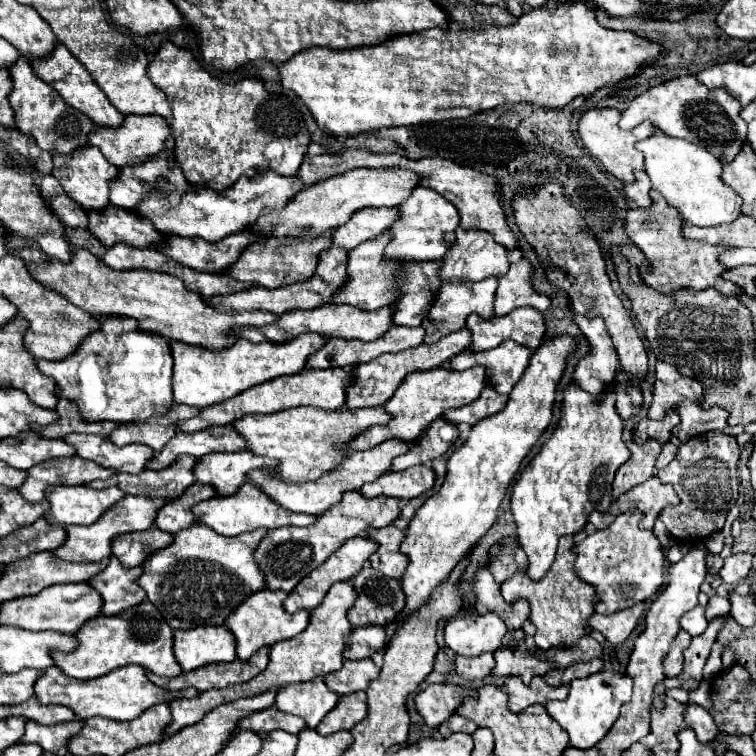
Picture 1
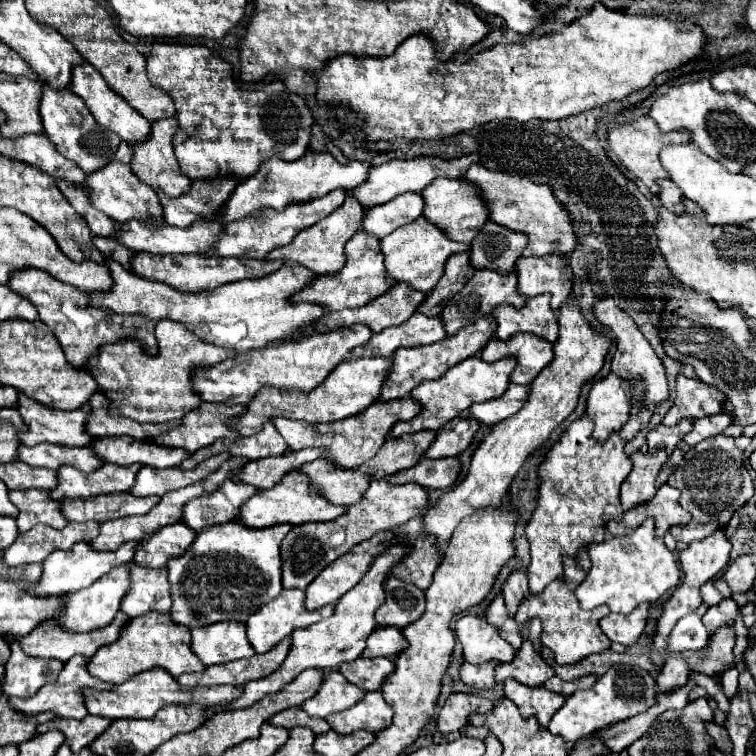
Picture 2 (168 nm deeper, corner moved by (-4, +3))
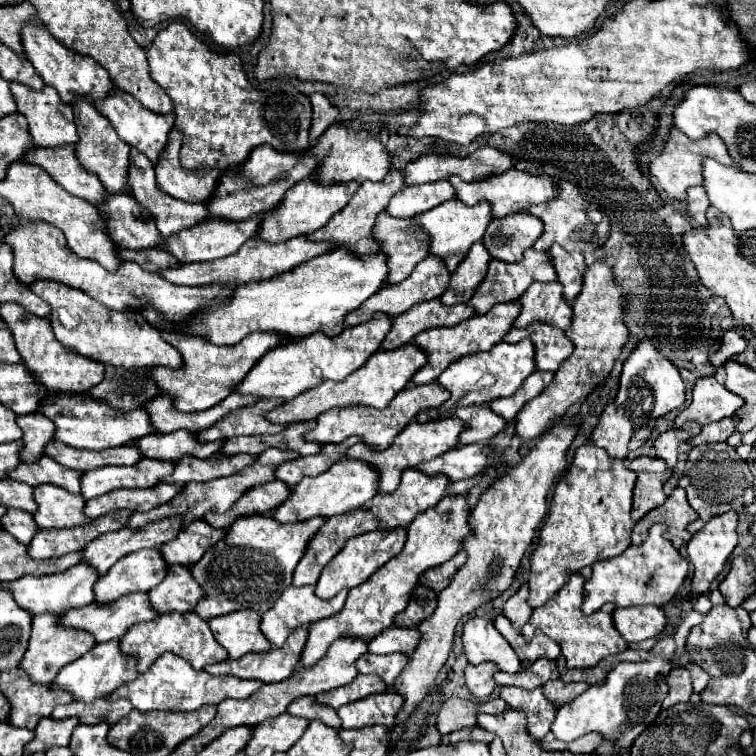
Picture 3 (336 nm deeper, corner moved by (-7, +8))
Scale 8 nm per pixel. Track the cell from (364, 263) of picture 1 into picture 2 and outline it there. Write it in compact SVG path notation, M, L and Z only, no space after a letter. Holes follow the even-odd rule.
M418 217L416 221L392 231L382 239L382 251L386 261L386 271L394 281L404 281L410 287L418 291L432 291L436 283L440 281L444 273L444 265L450 255L470 251L470 243L460 243L448 239L448 235L442 229L436 229L430 221L424 221L424 217Z

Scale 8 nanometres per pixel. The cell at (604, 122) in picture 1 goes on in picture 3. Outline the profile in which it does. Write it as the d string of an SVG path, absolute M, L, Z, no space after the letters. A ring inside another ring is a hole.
M671 128L663 150L655 156L655 160L649 162L649 172L651 172L651 176L657 178L657 182L659 182L661 188L667 192L669 198L685 200L685 198L687 198L687 194L685 194L687 188L701 184L701 158L707 156L707 154L717 152L717 146L719 146L717 160L719 160L721 164L733 164L731 158L727 156L727 148L723 148L723 142L721 142L721 140L719 140L719 144L717 144L715 138L691 140L691 138L687 138L683 132L679 132L677 128ZM711 146L713 146L713 148L711 148Z

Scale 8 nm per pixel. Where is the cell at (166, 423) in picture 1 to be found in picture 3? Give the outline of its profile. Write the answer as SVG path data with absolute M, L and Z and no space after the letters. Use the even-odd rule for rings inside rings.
M257 400L251 406L237 408L223 416L219 422L215 422L211 428L197 432L199 442L215 442L231 436L255 436L255 434L279 434L285 430L285 426L271 424L263 418L265 412L279 406L281 400Z

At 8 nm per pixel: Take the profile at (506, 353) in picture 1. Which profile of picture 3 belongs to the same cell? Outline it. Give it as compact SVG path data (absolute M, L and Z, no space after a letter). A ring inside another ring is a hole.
M547 324L511 328L503 340L513 344L523 338L529 338L535 346L535 368L537 370L555 372L559 368L559 364L573 352L573 344L571 344L571 340L567 340L565 332L559 328L551 328Z

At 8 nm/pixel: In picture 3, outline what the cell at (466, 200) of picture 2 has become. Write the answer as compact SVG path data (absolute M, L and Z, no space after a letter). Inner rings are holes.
M515 168L503 172L503 174L495 174L495 176L487 176L485 180L475 180L475 182L463 182L457 176L449 176L447 178L451 182L451 186L455 188L455 200L463 202L465 206L475 206L479 202L489 202L491 204L491 214L493 218L503 218L507 214L515 214L521 212L523 208L531 206L531 204L543 204L547 200L551 200L555 196L553 186L557 182L557 178L547 178L547 176L531 176L525 172L519 172Z

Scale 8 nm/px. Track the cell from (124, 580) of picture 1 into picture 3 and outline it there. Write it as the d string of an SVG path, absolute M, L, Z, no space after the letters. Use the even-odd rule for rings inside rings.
M187 566L167 568L163 582L149 590L149 602L157 612L191 612L201 596L203 590L199 590Z

